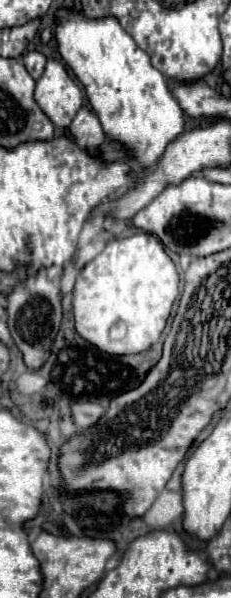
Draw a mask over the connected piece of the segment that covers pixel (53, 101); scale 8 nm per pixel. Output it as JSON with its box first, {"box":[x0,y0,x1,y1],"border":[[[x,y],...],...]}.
{"box":[34,60,82,128],"border":[[[48,60],[42,78],[36,82],[36,94],[34,96],[36,96],[36,102],[42,108],[42,112],[54,122],[56,128],[68,128],[72,118],[76,116],[76,112],[82,106],[82,92],[80,92],[80,88],[68,76],[66,68],[58,60]]]}

